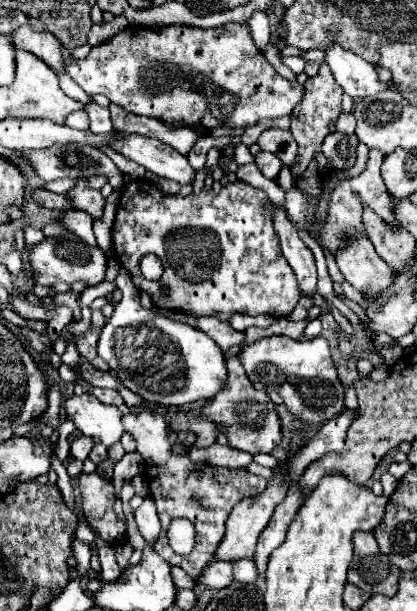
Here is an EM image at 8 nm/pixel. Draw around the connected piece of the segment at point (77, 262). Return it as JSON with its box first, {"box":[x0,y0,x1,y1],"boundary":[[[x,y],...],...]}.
{"box":[29,233,107,287],"boundary":[[[65,233],[65,237],[49,237],[41,241],[31,251],[29,259],[31,259],[35,283],[45,287],[53,287],[57,283],[71,285],[75,281],[93,287],[105,279],[105,271],[107,271],[107,255],[99,247],[91,247],[85,241],[81,241],[75,233]]]}

